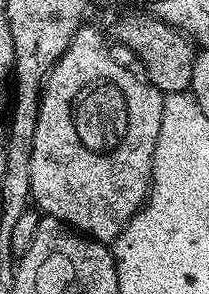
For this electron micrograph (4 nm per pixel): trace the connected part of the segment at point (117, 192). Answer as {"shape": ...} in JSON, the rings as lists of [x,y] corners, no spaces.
{"shape":[[[89,25],[77,29],[67,52],[63,52],[41,88],[39,124],[35,124],[35,144],[31,148],[31,202],[42,215],[58,218],[98,242],[112,244],[149,197],[165,95],[117,62],[104,36]]]}

